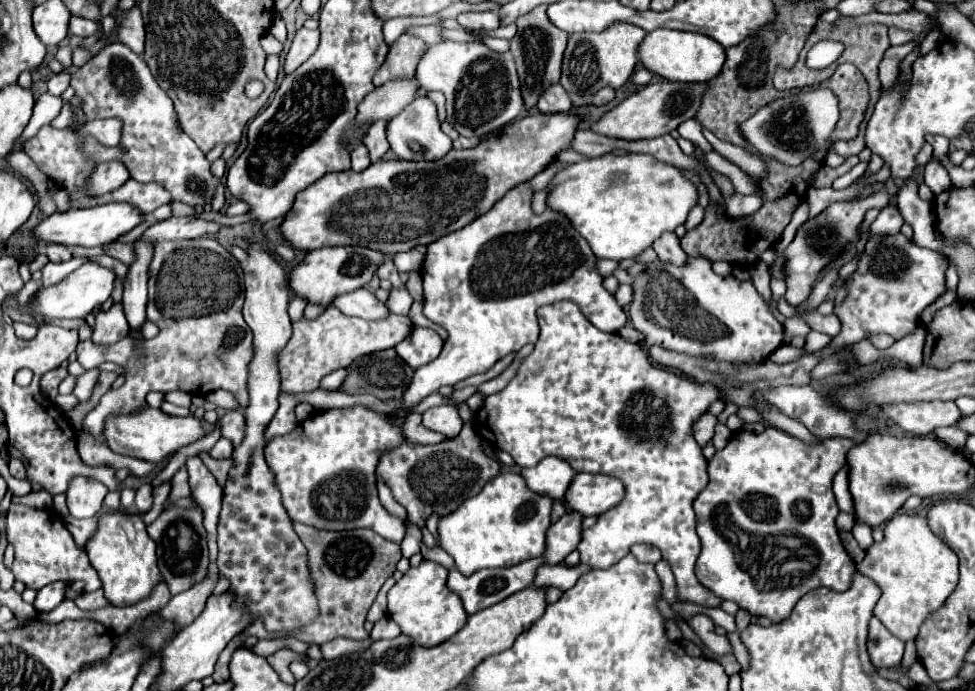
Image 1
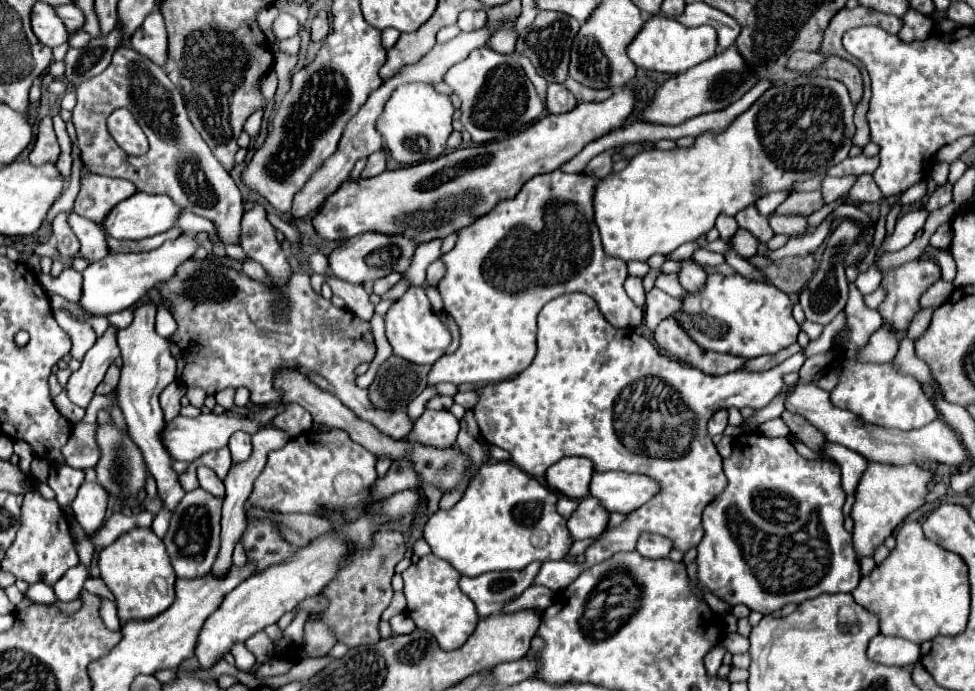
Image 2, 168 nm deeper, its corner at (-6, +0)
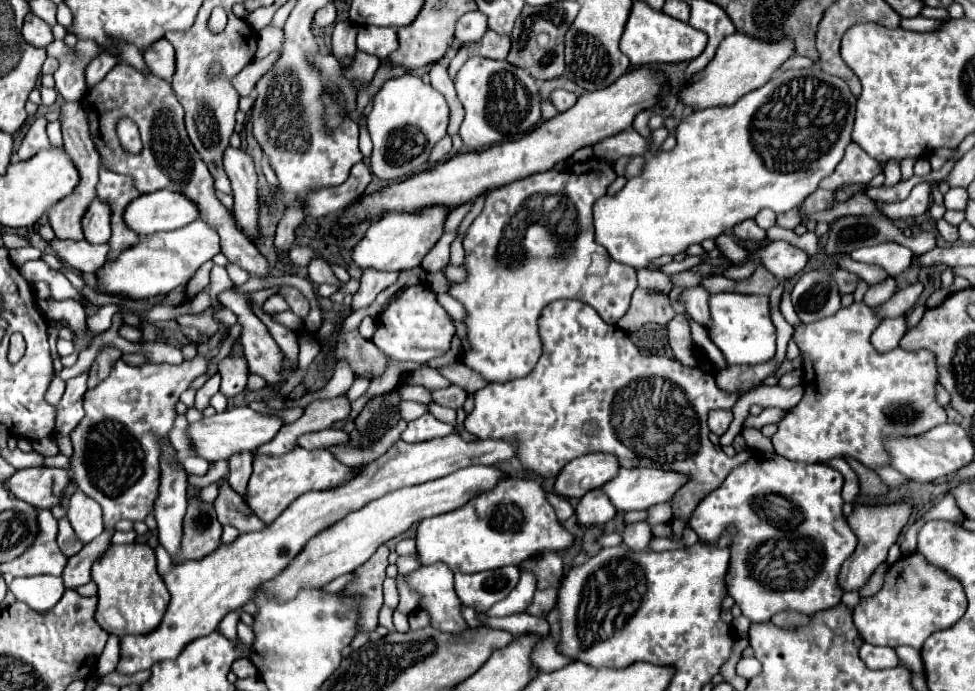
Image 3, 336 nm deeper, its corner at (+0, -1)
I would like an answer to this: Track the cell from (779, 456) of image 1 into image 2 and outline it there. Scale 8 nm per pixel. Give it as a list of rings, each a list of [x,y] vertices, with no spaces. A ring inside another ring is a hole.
[[[748,433],[736,437],[732,447],[732,455],[724,459],[728,487],[702,513],[704,537],[698,543],[700,583],[726,603],[742,603],[762,615],[774,613],[788,603],[814,599],[822,593],[852,593],[860,583],[860,563],[852,547],[852,533],[844,529],[842,505],[846,493],[842,489],[840,467],[830,459],[804,459],[786,437],[770,439],[760,433]],[[802,529],[808,531],[810,549],[806,553],[790,553],[790,537]],[[770,535],[774,535],[774,543],[766,543]]]

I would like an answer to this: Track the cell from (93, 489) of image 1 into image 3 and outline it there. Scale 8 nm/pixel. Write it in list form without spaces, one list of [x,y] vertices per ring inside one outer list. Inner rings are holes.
[[[76,490],[74,496],[70,498],[68,520],[70,520],[76,536],[84,544],[98,538],[102,534],[102,530],[104,530],[102,508],[98,506],[98,502],[94,502],[86,494],[82,494],[82,490]]]

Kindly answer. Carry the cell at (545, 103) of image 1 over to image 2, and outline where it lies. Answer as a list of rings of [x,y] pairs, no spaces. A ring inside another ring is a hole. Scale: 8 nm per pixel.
[[[552,83],[548,87],[548,99],[546,99],[546,107],[550,113],[568,113],[576,107],[576,99],[574,95],[560,83]]]

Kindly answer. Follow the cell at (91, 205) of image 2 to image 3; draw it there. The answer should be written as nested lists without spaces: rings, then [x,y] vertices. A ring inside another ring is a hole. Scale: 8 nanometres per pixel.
[[[90,202],[86,214],[82,216],[84,238],[92,244],[102,244],[110,240],[110,210],[106,210],[106,202]]]

